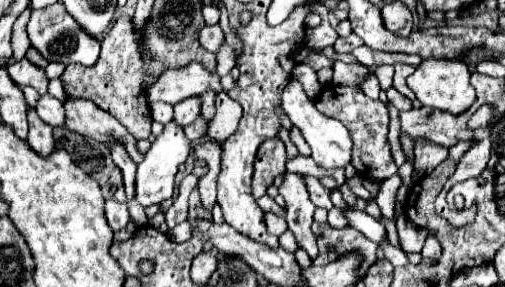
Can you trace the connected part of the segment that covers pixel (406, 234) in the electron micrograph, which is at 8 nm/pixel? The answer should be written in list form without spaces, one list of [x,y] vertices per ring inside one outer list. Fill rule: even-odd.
[[[404,214],[396,217],[395,222],[396,227],[399,228],[399,240],[401,240],[403,250],[405,252],[421,252],[429,232],[423,228],[417,228]]]

